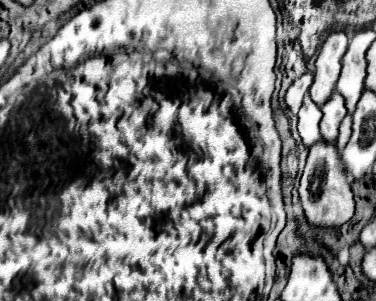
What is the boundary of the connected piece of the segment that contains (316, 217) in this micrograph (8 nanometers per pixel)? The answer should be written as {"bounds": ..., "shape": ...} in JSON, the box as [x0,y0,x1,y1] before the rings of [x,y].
{"bounds":[298,140,354,226],"shape":[[[320,140],[314,146],[310,146],[308,162],[300,178],[298,192],[300,192],[304,214],[312,226],[340,226],[354,216],[354,196],[336,144],[328,144]]]}

